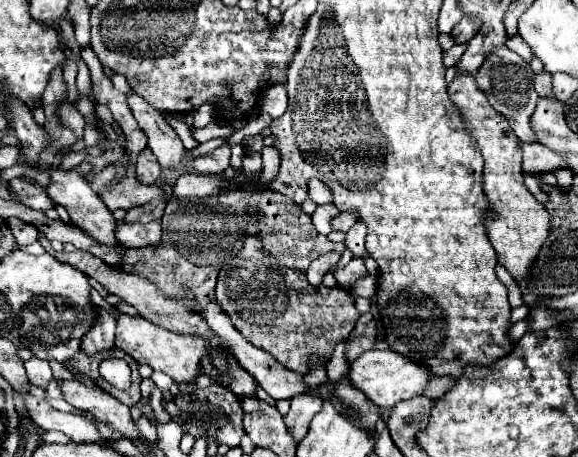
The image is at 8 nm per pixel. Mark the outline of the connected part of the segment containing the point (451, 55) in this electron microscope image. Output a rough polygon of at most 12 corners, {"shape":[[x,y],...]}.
{"shape":[[465,44],[453,46],[443,52],[443,64],[447,68],[455,66],[455,62],[465,52]]}

